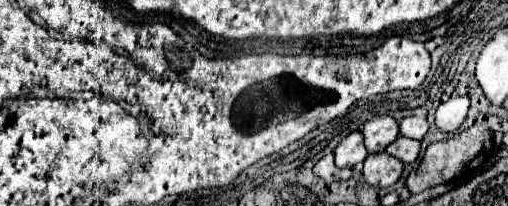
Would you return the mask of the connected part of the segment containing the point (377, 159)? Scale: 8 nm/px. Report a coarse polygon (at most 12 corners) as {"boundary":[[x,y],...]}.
{"boundary":[[387,153],[369,155],[363,177],[371,187],[391,187],[403,165]]}

